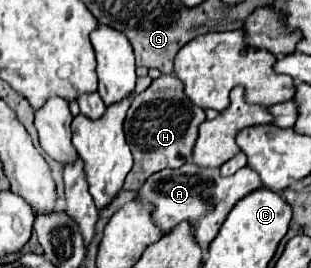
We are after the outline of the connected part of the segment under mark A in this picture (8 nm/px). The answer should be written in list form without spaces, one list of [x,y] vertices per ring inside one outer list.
[[[184,164],[182,168],[176,168],[176,170],[166,168],[164,172],[150,176],[150,180],[140,188],[138,198],[148,200],[156,206],[152,218],[162,228],[162,232],[170,232],[178,222],[188,220],[194,228],[194,234],[202,252],[206,252],[210,240],[214,240],[228,212],[234,208],[234,204],[262,186],[264,184],[260,176],[248,166],[236,172],[234,176],[224,178],[218,168],[200,168],[196,164]]]

